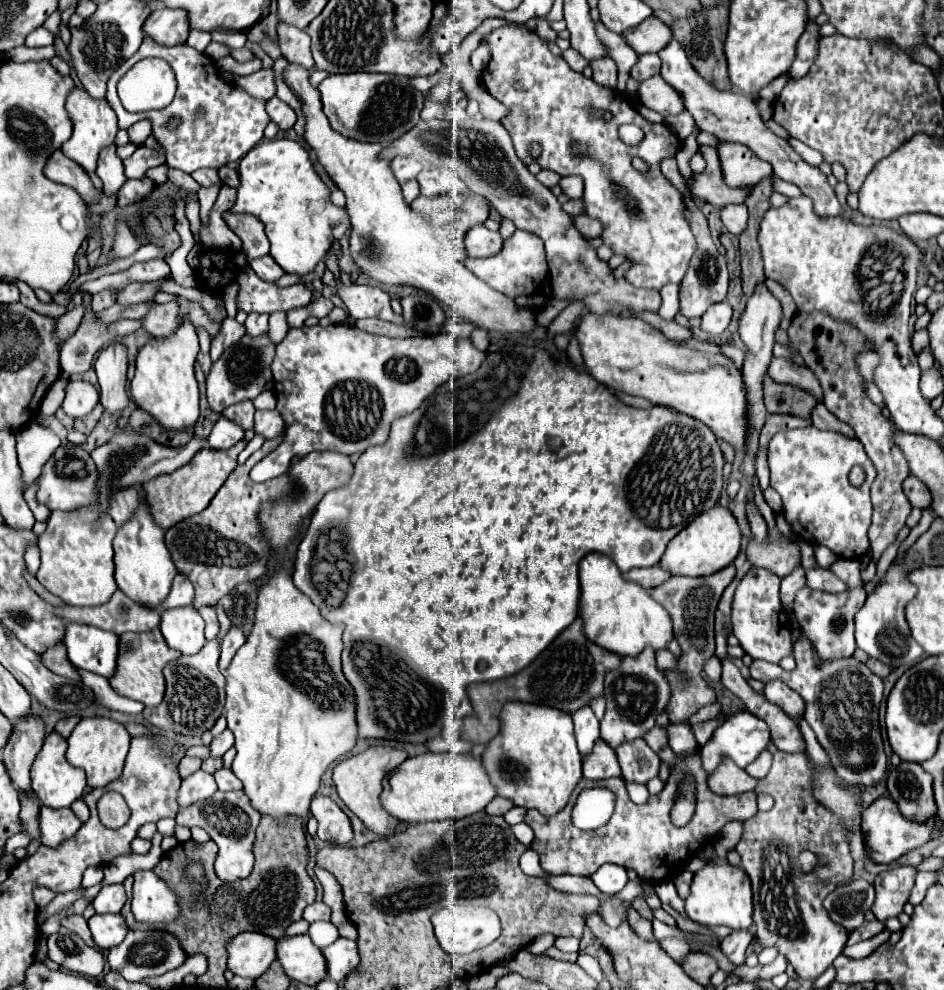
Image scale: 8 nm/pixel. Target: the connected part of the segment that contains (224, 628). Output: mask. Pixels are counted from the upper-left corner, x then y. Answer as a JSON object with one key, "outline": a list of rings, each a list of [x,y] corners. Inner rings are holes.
{"outline":[[[217,604],[215,606],[215,609],[217,612],[218,620],[220,622],[220,632],[218,632],[218,640],[222,640],[222,638],[226,636],[226,632],[230,630],[230,626],[232,626],[232,622],[230,622],[230,620],[228,620],[228,616],[224,614],[224,610],[222,610],[221,605]]]}

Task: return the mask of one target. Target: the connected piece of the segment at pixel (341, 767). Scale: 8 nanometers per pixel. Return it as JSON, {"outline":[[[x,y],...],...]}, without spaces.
{"outline":[[[370,746],[360,754],[354,754],[350,758],[340,760],[334,766],[332,772],[332,780],[336,784],[338,796],[344,800],[344,804],[372,830],[376,832],[380,838],[388,838],[390,834],[396,832],[398,822],[396,818],[392,818],[378,802],[378,794],[382,792],[382,778],[396,768],[400,762],[404,762],[408,758],[408,754],[404,750],[398,748],[388,748],[388,746]]]}

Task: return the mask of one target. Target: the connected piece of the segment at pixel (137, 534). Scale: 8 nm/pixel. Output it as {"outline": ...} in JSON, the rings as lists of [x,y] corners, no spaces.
{"outline":[[[140,496],[140,512],[128,524],[118,528],[114,538],[114,564],[116,564],[116,584],[118,588],[136,602],[144,606],[160,608],[162,600],[168,596],[172,588],[172,578],[176,576],[176,568],[170,560],[170,552],[164,544],[164,530],[152,520],[148,512],[146,500]]]}

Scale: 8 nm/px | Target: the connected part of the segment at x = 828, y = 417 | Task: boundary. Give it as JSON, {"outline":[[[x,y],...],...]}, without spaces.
{"outline":[[[818,404],[812,414],[814,414],[814,426],[816,428],[832,430],[832,432],[840,432],[840,434],[848,434],[848,436],[856,438],[854,430],[850,426],[846,426],[842,420],[838,420],[832,412],[828,412],[828,408],[824,404]]]}

